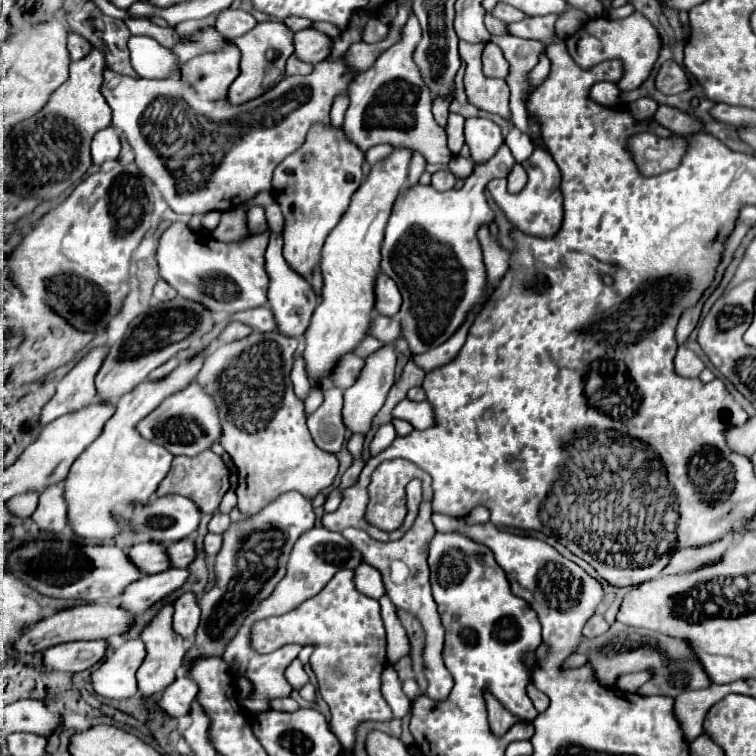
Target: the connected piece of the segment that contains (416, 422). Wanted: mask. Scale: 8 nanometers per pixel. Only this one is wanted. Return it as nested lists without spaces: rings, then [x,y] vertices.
[[[401,400],[395,408],[393,408],[393,418],[401,418],[407,420],[413,428],[429,428],[433,426],[433,410],[429,406],[429,402],[411,402],[411,400]]]

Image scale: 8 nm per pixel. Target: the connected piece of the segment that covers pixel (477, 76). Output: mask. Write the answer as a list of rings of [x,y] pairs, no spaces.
[[[459,42],[459,56],[461,56],[461,60],[467,62],[467,70],[465,70],[465,78],[463,78],[467,98],[473,106],[477,106],[481,110],[509,118],[511,112],[509,112],[507,82],[499,80],[499,78],[483,76],[481,50],[483,50],[483,44]]]

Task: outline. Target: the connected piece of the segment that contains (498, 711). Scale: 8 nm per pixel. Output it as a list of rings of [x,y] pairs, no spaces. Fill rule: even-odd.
[[[487,694],[485,700],[487,700],[487,710],[489,710],[489,726],[491,726],[491,732],[495,736],[505,734],[517,722],[517,718],[511,716],[491,694]]]

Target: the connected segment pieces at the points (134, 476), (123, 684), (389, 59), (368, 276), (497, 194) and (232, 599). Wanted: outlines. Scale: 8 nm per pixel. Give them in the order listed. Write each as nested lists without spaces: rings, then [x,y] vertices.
[[[209,348],[193,354],[185,362],[181,362],[171,374],[161,380],[145,380],[135,386],[135,390],[123,394],[117,402],[115,416],[107,422],[101,436],[75,460],[71,472],[65,480],[65,500],[69,504],[69,522],[75,534],[83,538],[113,538],[119,532],[117,520],[121,520],[123,512],[133,500],[147,502],[149,496],[157,490],[159,482],[167,476],[173,454],[159,444],[143,440],[135,426],[141,418],[145,418],[159,402],[167,396],[189,386],[199,374]]]
[[[139,638],[125,640],[105,662],[91,674],[93,688],[105,698],[131,698],[137,694],[135,672],[145,658],[145,644]]]
[[[411,14],[407,24],[401,28],[401,40],[387,48],[367,72],[361,72],[351,80],[347,88],[351,104],[345,112],[343,126],[347,130],[347,136],[363,152],[367,152],[367,148],[375,144],[391,144],[395,148],[405,146],[411,150],[419,150],[425,156],[427,164],[447,164],[453,154],[447,148],[445,130],[435,122],[435,116],[431,112],[433,98],[423,86],[419,70],[411,60],[411,52],[415,50],[419,38],[421,28],[415,14]]]
[[[393,150],[393,154],[371,168],[367,180],[353,194],[351,204],[333,232],[327,236],[321,256],[323,272],[323,290],[321,304],[317,306],[311,324],[305,332],[305,350],[303,358],[307,362],[307,374],[323,382],[337,358],[353,348],[365,338],[367,326],[373,318],[373,284],[379,274],[381,262],[381,242],[383,230],[391,212],[391,206],[407,180],[407,166],[411,160],[411,150]]]
[[[535,144],[533,154],[523,162],[523,168],[527,170],[527,184],[519,194],[507,192],[506,178],[495,178],[487,184],[486,189],[495,200],[495,204],[505,212],[507,220],[513,222],[519,230],[533,234],[533,236],[551,236],[555,230],[559,230],[563,220],[563,200],[559,192],[559,168],[549,156],[549,150],[541,144]]]
[[[285,492],[271,500],[265,508],[261,508],[253,516],[241,516],[239,522],[231,524],[223,532],[223,546],[215,556],[215,584],[209,592],[199,598],[201,606],[201,624],[197,630],[195,646],[185,658],[185,664],[199,656],[221,656],[227,642],[235,636],[239,626],[243,624],[245,616],[249,616],[255,606],[271,594],[275,584],[283,578],[287,556],[291,546],[303,534],[315,526],[315,514],[311,500],[307,500],[299,492]]]

